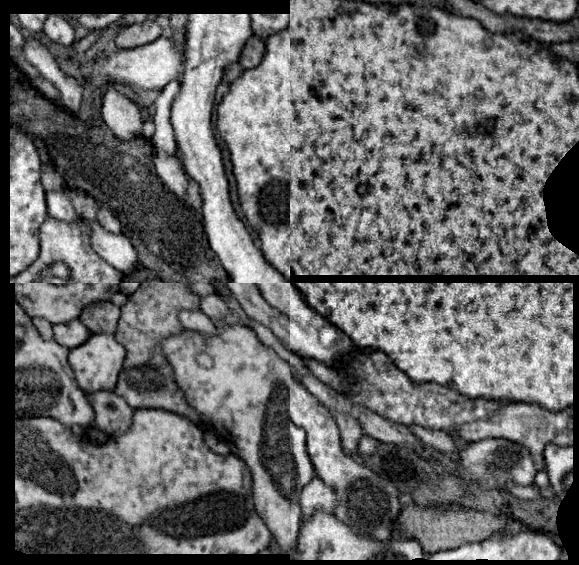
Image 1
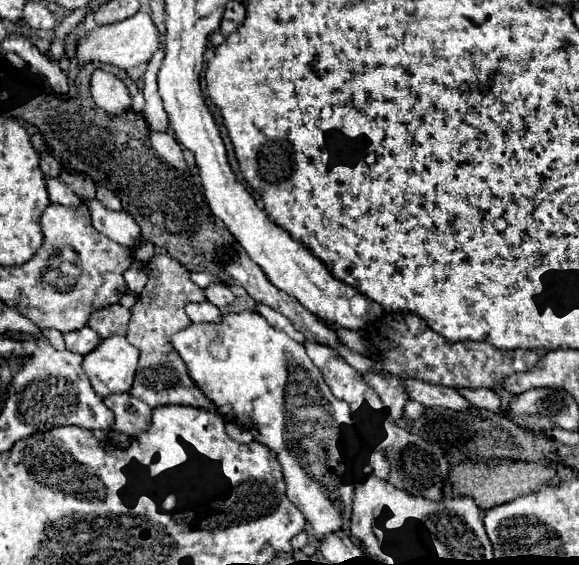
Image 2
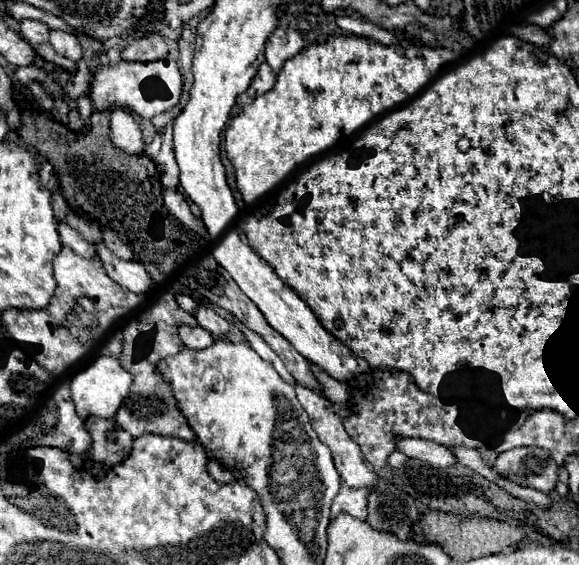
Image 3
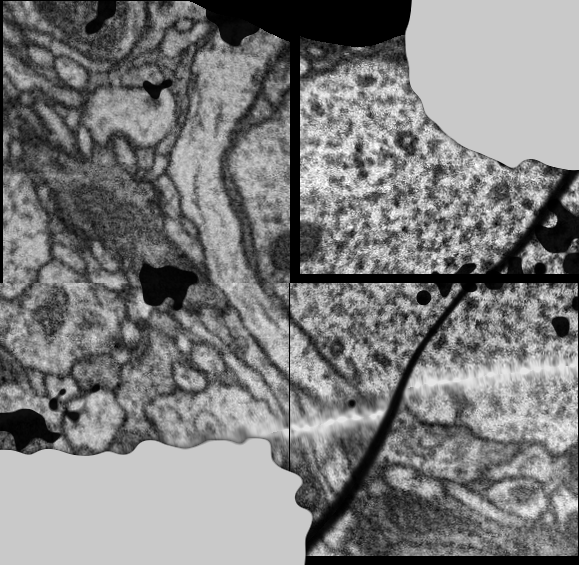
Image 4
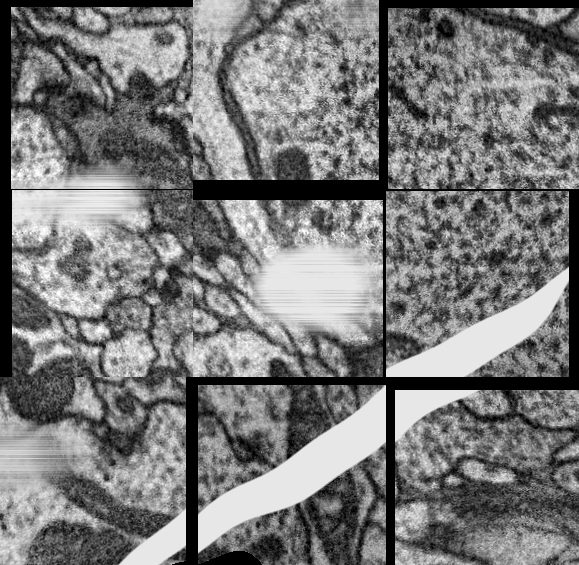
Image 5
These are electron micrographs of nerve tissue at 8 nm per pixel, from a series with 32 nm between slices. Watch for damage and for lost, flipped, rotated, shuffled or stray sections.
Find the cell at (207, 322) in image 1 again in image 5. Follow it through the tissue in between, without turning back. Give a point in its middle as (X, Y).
(200, 321)

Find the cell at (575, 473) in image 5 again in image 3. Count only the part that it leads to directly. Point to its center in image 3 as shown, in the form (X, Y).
(535, 467)

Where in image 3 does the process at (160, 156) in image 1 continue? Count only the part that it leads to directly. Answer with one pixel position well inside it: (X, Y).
(176, 203)

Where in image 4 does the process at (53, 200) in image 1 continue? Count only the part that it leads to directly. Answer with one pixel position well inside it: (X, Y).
(71, 258)

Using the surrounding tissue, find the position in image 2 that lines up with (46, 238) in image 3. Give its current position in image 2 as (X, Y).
(37, 198)

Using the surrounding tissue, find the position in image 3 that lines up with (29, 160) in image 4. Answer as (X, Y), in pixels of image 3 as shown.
(29, 137)

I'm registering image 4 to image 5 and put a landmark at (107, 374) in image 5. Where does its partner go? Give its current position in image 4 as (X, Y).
(66, 436)

